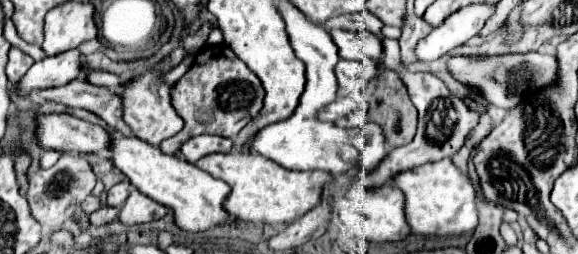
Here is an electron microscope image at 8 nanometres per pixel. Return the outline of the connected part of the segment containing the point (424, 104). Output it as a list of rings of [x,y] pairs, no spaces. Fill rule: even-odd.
[[[382,36],[382,44],[384,44],[384,68],[398,74],[398,78],[408,88],[412,104],[418,110],[418,132],[410,144],[390,150],[386,154],[386,158],[382,160],[382,164],[378,164],[378,168],[374,168],[370,174],[366,174],[366,186],[370,186],[370,188],[382,186],[384,182],[388,182],[392,176],[396,176],[402,170],[410,170],[410,168],[422,166],[426,162],[442,160],[446,156],[454,156],[464,146],[466,136],[474,130],[474,126],[480,120],[480,114],[470,110],[462,98],[454,96],[438,76],[408,72],[404,68],[404,64],[400,62],[398,40],[390,40],[390,38]]]

